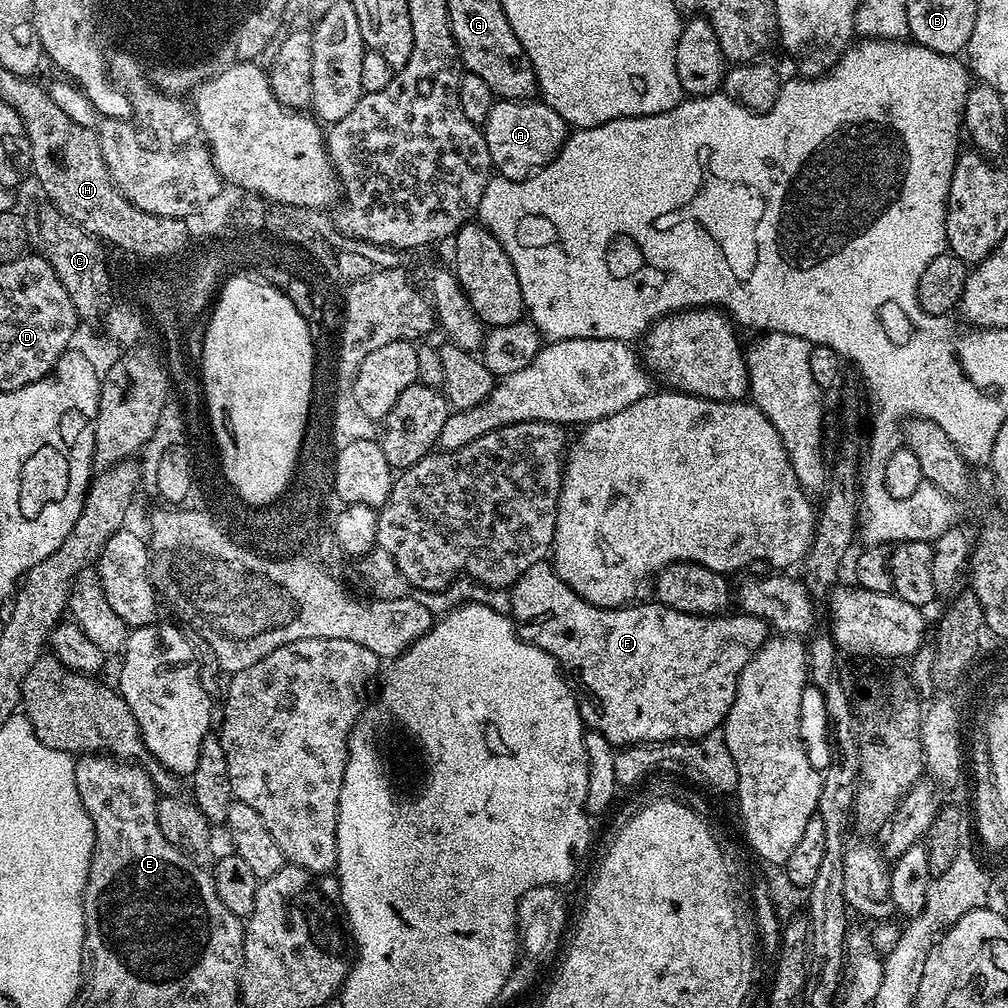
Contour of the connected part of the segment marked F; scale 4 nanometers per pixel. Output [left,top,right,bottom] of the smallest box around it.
[510,562,770,746]

